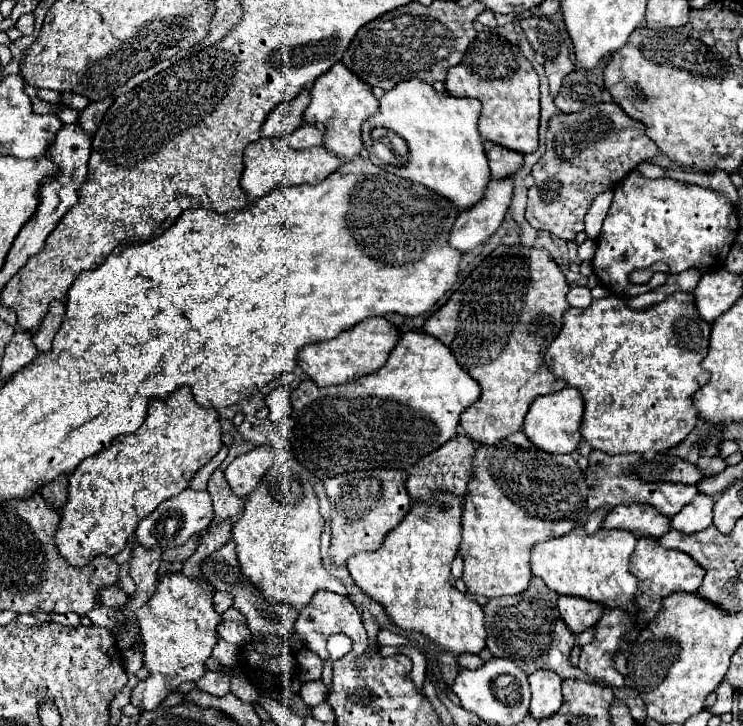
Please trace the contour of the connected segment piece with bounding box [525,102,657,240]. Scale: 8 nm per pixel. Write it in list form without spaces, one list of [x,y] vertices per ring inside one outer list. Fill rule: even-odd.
[[[599,102],[589,106],[587,110],[579,114],[557,114],[549,120],[547,130],[547,152],[539,158],[539,162],[533,166],[533,178],[535,186],[529,188],[529,200],[527,200],[527,212],[525,218],[529,224],[537,230],[547,230],[563,240],[573,240],[577,232],[583,230],[583,218],[595,200],[597,194],[611,190],[615,184],[619,184],[635,166],[643,160],[649,160],[655,156],[657,146],[649,136],[645,134],[645,126],[637,120],[631,120],[617,104],[605,104]]]

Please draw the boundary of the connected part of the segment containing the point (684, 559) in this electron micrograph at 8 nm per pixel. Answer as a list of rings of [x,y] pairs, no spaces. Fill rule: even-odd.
[[[639,538],[637,552],[631,556],[631,572],[637,578],[637,604],[641,612],[641,624],[639,628],[645,628],[659,612],[661,600],[673,592],[695,592],[701,586],[701,580],[705,576],[705,570],[689,558],[689,554],[679,550],[669,550],[661,544],[657,544],[657,538]]]

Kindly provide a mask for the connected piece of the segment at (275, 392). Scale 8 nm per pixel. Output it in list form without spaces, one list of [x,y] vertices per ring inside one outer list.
[[[277,386],[273,388],[267,398],[265,398],[265,404],[269,408],[269,422],[279,422],[283,420],[285,416],[289,416],[291,412],[291,404],[289,404],[289,396],[285,396],[285,386]]]

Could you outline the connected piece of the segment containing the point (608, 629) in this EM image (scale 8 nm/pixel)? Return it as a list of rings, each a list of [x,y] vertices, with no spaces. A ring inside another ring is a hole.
[[[613,610],[613,612],[605,612],[601,616],[601,620],[597,622],[597,630],[595,630],[595,638],[591,644],[585,644],[583,650],[581,650],[581,658],[579,658],[579,670],[583,674],[587,674],[591,680],[597,680],[597,682],[603,682],[611,688],[623,688],[625,682],[623,682],[623,676],[613,668],[613,656],[615,652],[621,650],[621,638],[627,634],[631,640],[635,640],[637,636],[637,624],[639,622],[633,622],[629,620],[621,610]]]

